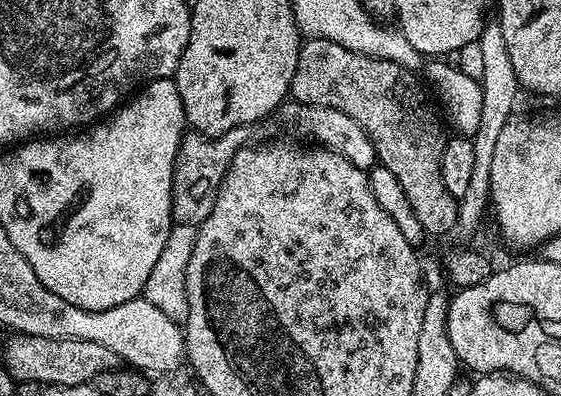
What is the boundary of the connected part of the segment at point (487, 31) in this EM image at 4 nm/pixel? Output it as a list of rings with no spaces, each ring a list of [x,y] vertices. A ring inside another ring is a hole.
[[[485,22],[478,40],[480,47],[480,71],[478,78],[482,89],[482,121],[475,135],[471,136],[474,145],[474,169],[472,170],[470,186],[458,201],[458,221],[456,231],[459,234],[472,235],[480,227],[484,214],[489,214],[492,190],[490,189],[490,161],[494,161],[494,148],[498,137],[502,134],[502,125],[511,119],[514,114],[512,106],[516,103],[516,91],[521,90],[521,85],[516,80],[514,65],[510,65],[510,52],[506,50],[506,40],[502,37],[499,22]]]

